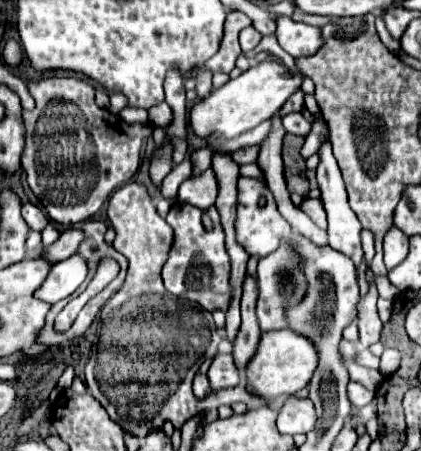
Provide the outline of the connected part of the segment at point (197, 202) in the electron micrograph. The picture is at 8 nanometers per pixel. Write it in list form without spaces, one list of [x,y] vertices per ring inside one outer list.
[[[208,168],[200,176],[186,180],[178,190],[178,200],[180,202],[202,208],[204,212],[202,222],[207,230],[212,229],[212,222],[207,215],[207,210],[212,204],[215,204],[218,195],[217,181],[214,176],[214,170]]]

